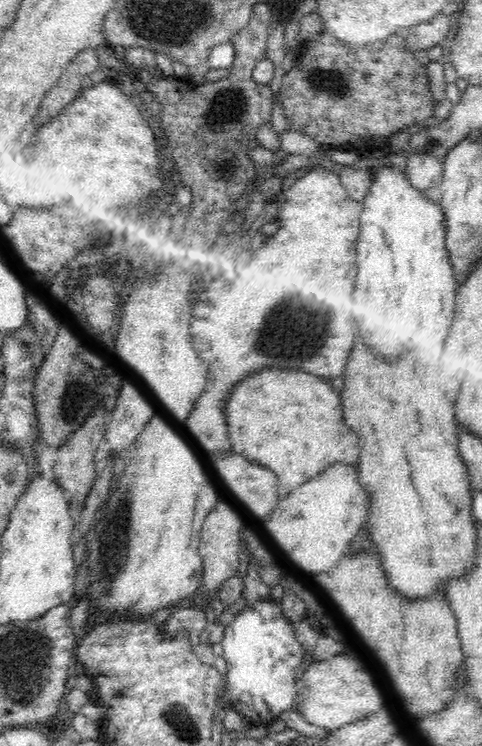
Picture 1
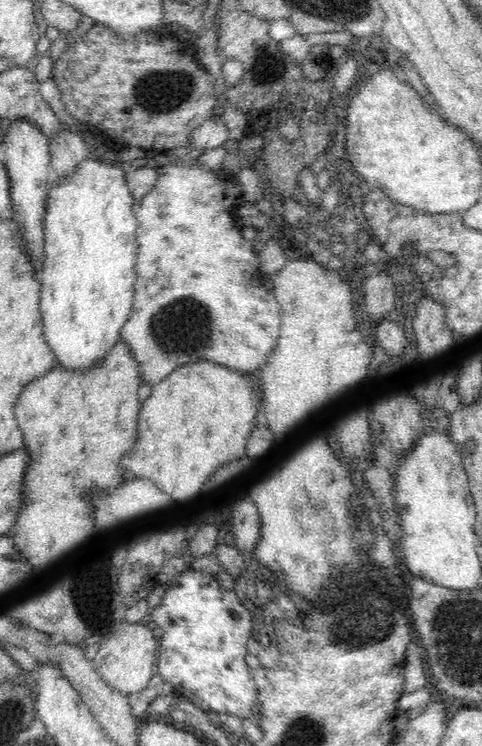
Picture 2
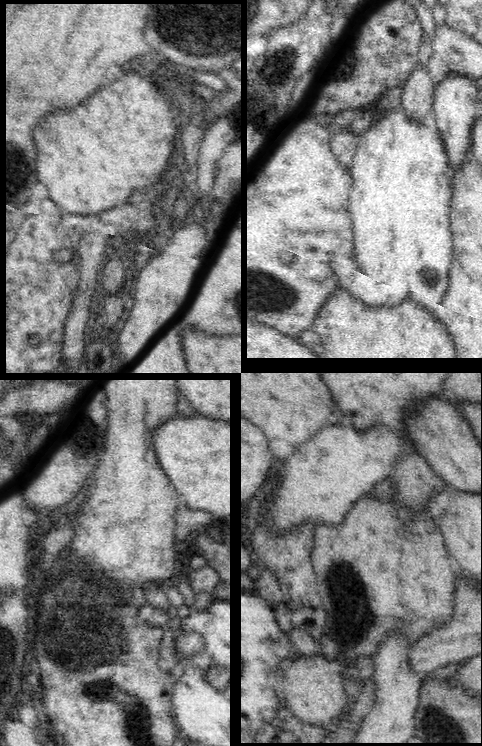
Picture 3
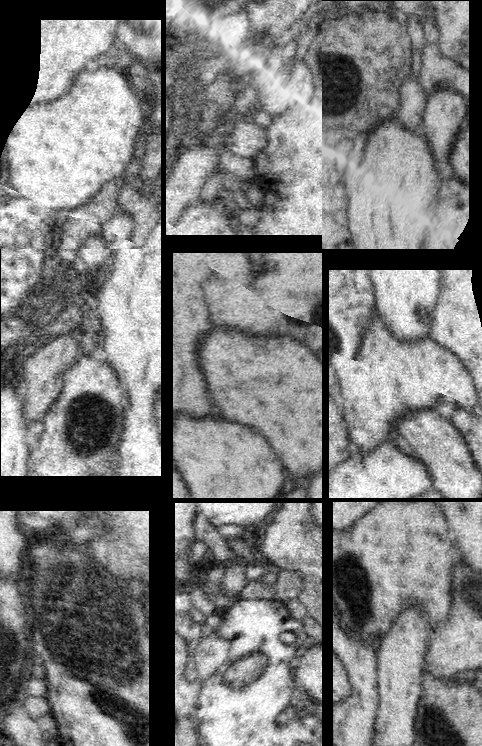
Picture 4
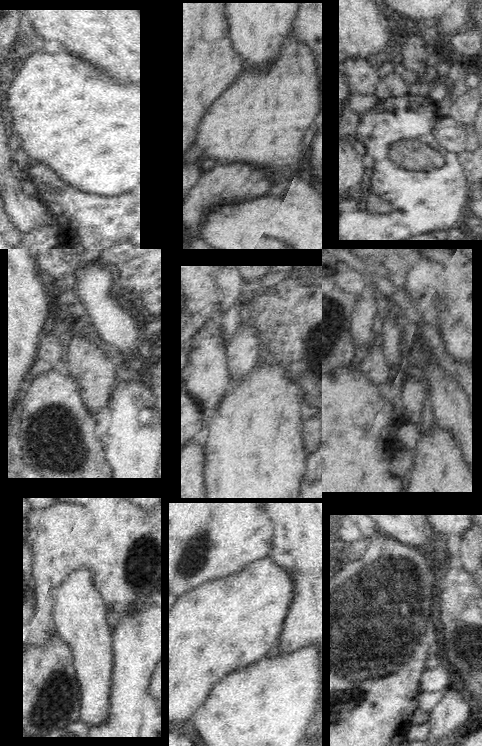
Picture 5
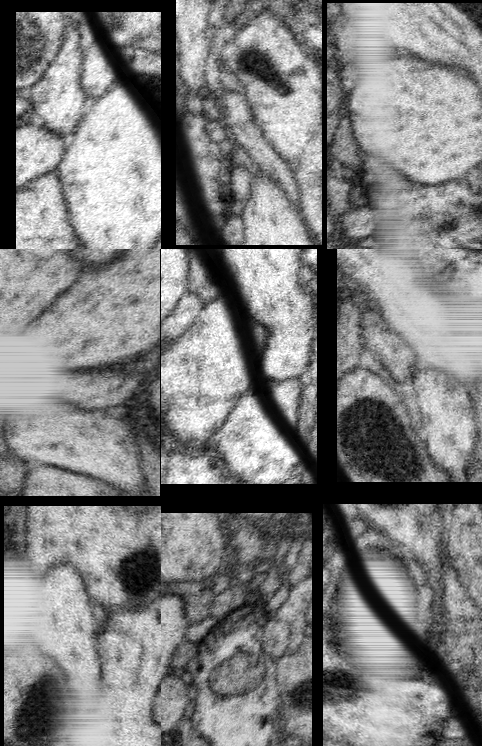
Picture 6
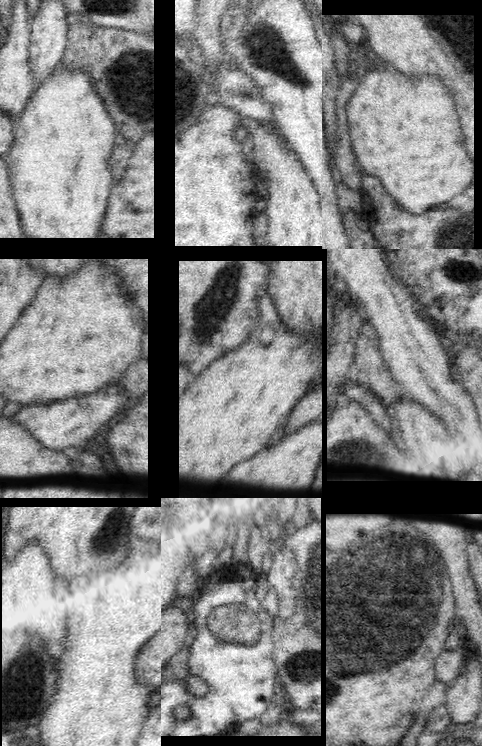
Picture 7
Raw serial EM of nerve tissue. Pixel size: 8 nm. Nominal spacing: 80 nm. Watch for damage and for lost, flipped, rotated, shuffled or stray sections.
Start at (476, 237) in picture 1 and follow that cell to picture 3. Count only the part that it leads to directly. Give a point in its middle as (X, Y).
(454, 101)

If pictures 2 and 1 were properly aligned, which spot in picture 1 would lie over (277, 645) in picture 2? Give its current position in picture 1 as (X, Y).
(197, 637)

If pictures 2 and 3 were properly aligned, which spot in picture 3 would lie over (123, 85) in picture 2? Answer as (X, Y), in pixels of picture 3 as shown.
(362, 45)

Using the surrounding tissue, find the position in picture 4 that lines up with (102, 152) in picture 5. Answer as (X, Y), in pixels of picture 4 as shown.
(53, 164)

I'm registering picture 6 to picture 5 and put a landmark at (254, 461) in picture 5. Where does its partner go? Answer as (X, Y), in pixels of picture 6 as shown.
(126, 185)

